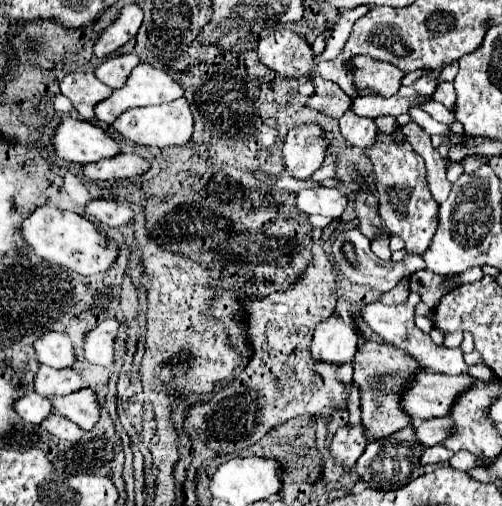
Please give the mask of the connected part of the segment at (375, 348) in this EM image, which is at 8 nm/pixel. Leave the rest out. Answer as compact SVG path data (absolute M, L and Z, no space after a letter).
M366 340L358 346L354 358L354 382L358 388L362 388L362 426L370 442L386 438L410 424L410 418L402 412L402 408L398 408L398 392L418 370L418 364L414 364L406 352L398 352L394 346L372 340Z

